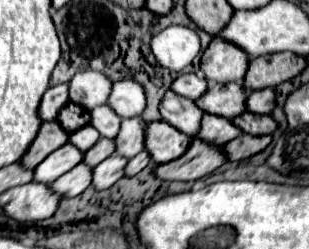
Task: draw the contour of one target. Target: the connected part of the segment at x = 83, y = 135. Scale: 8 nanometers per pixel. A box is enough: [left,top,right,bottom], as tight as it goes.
[69,126,101,150]

